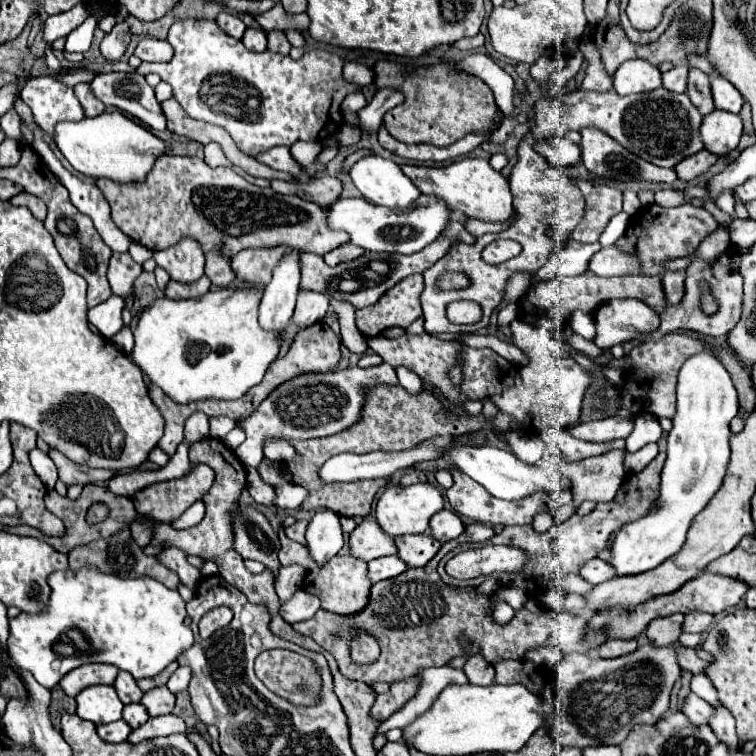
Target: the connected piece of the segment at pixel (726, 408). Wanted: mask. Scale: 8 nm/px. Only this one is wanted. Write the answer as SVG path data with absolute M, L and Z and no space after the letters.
M697 353L685 361L679 373L679 383L677 383L677 413L673 417L673 429L669 431L667 437L667 461L661 471L661 487L657 493L657 499L653 501L651 511L635 519L631 523L625 523L611 545L611 565L617 569L617 575L635 575L643 573L649 569L655 569L675 553L685 543L685 535L695 519L695 515L709 503L709 499L721 489L721 483L725 479L727 467L729 467L729 423L737 415L739 405L737 405L737 391L733 387L733 381L729 373L723 369L723 365L711 355L711 353Z

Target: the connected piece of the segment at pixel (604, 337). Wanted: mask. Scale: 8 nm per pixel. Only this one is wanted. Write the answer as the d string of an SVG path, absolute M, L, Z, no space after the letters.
M613 299L601 305L593 319L597 327L593 343L601 349L637 339L659 325L659 315L637 299Z

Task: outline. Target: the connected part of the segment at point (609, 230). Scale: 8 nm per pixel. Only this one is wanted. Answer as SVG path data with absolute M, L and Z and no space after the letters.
M624 211L615 215L599 239L601 247L614 245L615 242L625 234L629 221L631 221L631 216Z

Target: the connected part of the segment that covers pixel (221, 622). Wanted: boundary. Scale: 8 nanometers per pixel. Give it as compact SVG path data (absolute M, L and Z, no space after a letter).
M218 607L209 611L209 613L205 613L203 619L199 621L199 633L201 633L201 637L205 637L205 639L211 637L217 629L229 625L231 617L233 617L231 611L225 607Z

